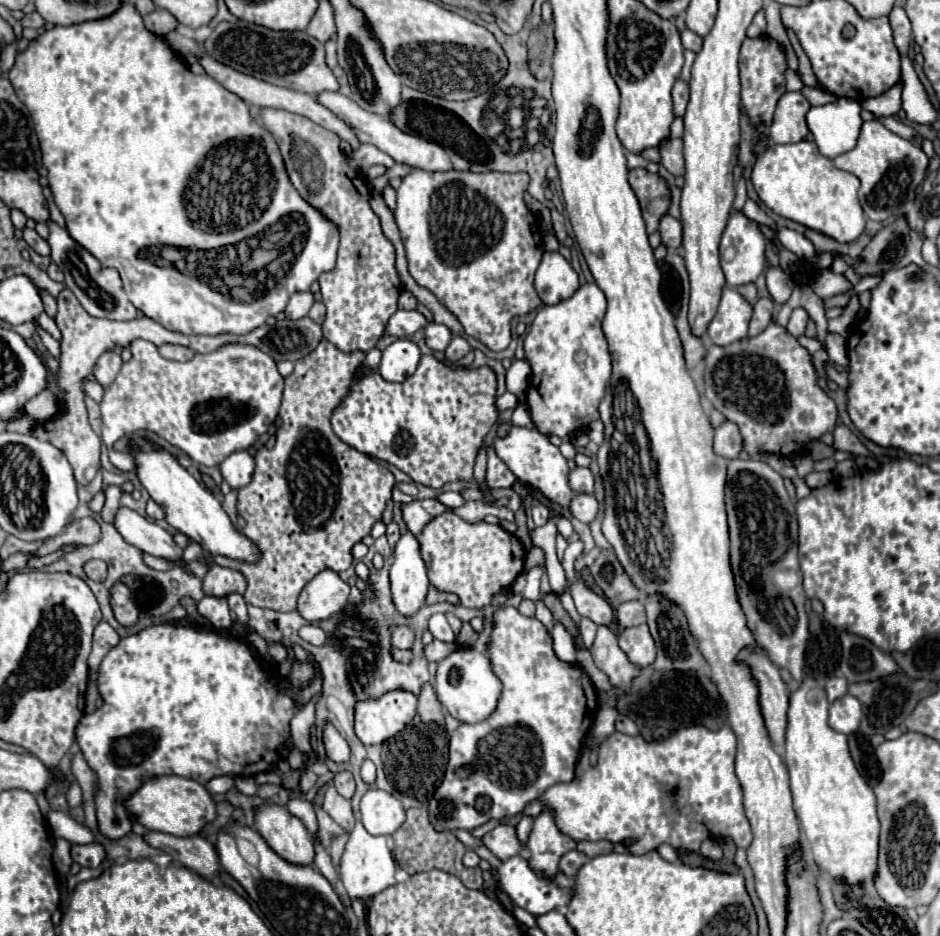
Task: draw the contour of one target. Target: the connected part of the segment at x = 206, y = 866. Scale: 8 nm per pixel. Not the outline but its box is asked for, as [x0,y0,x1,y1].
[143,832,219,878]

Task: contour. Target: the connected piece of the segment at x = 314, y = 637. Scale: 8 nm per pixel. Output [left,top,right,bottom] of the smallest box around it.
[299,624,327,646]

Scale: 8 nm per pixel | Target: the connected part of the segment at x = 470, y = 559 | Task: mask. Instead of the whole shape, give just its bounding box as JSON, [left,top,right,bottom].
[417,512,525,608]

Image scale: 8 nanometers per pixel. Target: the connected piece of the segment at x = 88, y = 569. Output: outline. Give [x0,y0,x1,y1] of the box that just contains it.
[83,560,107,580]

